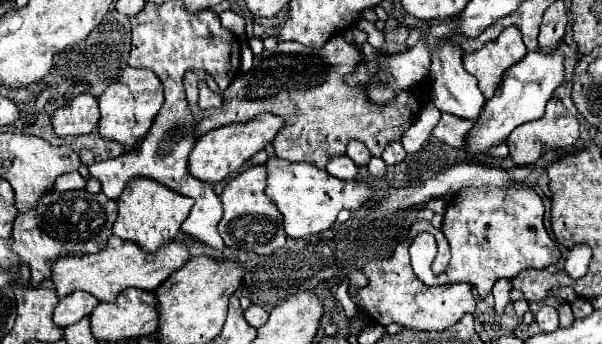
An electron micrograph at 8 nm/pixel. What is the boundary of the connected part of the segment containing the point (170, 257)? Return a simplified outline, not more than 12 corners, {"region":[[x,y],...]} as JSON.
{"region":[[111,235],[95,255],[51,265],[59,299],[87,291],[113,301],[155,291],[189,261],[171,241],[147,255]]}

